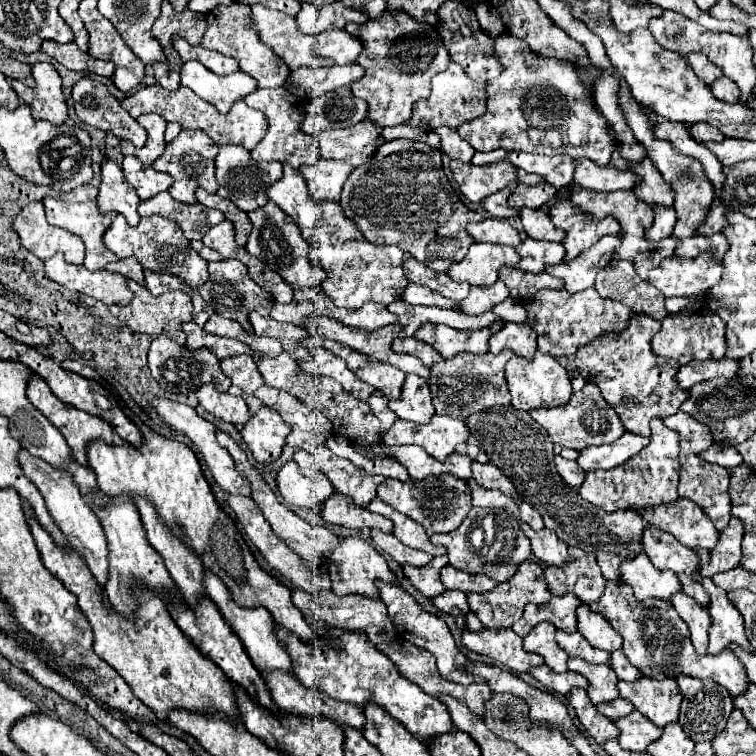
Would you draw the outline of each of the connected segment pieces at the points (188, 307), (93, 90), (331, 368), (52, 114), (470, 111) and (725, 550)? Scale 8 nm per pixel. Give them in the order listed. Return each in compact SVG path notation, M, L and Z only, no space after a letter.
M128 282L130 290L134 292L134 298L128 306L110 306L110 312L112 316L116 316L118 320L122 320L128 328L136 330L136 332L144 332L144 334L150 334L150 336L158 336L158 334L166 334L168 338L172 338L176 344L184 344L186 342L186 336L182 332L182 324L184 322L190 322L192 318L192 300L188 294L184 292L166 292L164 296L156 298L148 292L148 288L136 284L136 282Z
M88 76L82 78L74 84L72 98L76 116L82 122L104 132L112 132L116 138L126 138L136 148L144 146L144 128L120 106L120 102L108 92L108 88L102 82Z
M318 346L312 348L312 360L300 364L300 368L312 376L330 376L334 380L338 380L338 384L342 388L346 388L354 398L358 400L368 400L368 396L374 392L374 388L370 384L364 384L360 378L356 378L348 368L346 362L340 360L338 356L334 356L330 350Z
M38 62L32 66L32 76L36 80L36 88L28 88L18 80L14 80L12 88L30 106L36 120L48 120L54 126L64 124L68 118L68 106L58 72L50 64Z
M450 62L450 66L444 72L438 72L436 76L432 76L432 94L428 100L420 100L420 104L416 104L416 108L412 112L412 120L408 124L422 128L426 132L430 132L438 126L458 128L460 124L474 120L476 116L482 116L484 104L486 104L484 84L470 80L456 62Z
M730 518L728 526L720 532L718 544L710 550L710 562L700 568L700 576L712 578L718 572L736 568L740 564L742 536L744 536L744 524L738 518Z

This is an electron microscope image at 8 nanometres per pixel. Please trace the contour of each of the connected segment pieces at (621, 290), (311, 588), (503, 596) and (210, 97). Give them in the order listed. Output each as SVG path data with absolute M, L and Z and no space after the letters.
M614 260L602 268L596 276L594 288L600 296L626 304L632 312L644 312L656 320L666 316L664 296L660 296L660 290L640 280L628 260Z
M230 496L230 498L228 498L228 504L230 504L230 508L236 512L240 524L244 526L244 530L246 530L246 534L248 534L248 538L250 538L250 540L254 542L254 546L262 552L262 556L268 560L268 564L270 564L274 570L278 570L288 582L292 582L292 586L304 588L304 590L310 592L310 594L318 594L320 590L330 590L332 582L330 582L330 578L328 578L328 570L326 570L324 566L316 564L316 562L308 562L308 560L300 558L300 556L298 556L294 550L290 550L280 538L276 538L276 534L272 532L268 520L264 518L262 510L256 506L256 502L254 502L252 498L246 498L246 496Z
M526 562L520 564L516 576L512 576L512 580L498 584L494 590L482 593L467 594L468 604L472 608L472 612L482 620L482 624L486 628L510 628L524 612L524 606L534 602L534 604L548 604L552 594L548 594L548 588L544 584L544 570L540 564L534 562Z
M184 62L180 78L182 86L190 88L200 98L214 104L222 114L226 114L234 102L256 90L256 80L252 80L252 76L240 70L228 76L218 76L200 62Z

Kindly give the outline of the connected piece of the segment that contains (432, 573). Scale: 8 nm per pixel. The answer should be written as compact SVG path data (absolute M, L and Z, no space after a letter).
M436 556L430 564L416 568L416 566L404 566L406 578L412 582L412 586L422 592L426 598L434 598L440 592L446 592L444 584L440 582L440 570L448 564L448 556Z

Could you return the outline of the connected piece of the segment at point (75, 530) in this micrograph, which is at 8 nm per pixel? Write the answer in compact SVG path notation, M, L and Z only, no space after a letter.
M24 448L18 452L18 464L20 464L24 476L28 476L28 480L44 496L46 508L48 508L54 524L60 528L60 532L64 532L68 544L84 556L84 560L88 562L88 568L94 574L94 578L104 586L106 580L108 580L108 546L106 546L106 540L104 540L104 532L102 532L100 522L96 520L94 512L90 512L90 508L84 504L84 500L80 496L80 490L76 488L70 474L64 472L64 470L52 468L52 464L48 464L46 460L42 460L38 456L32 456Z

